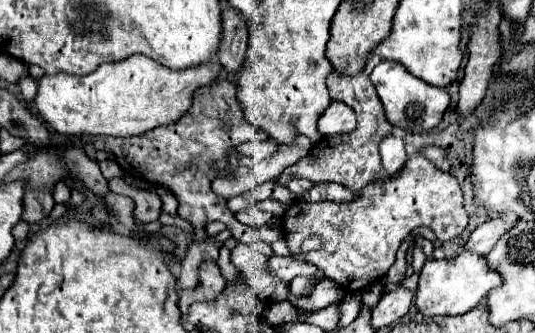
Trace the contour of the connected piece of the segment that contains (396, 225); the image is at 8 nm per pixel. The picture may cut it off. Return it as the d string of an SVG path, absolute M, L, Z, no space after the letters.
M419 152L407 158L399 176L369 182L351 202L297 200L283 216L285 242L291 256L301 254L299 246L309 234L319 234L325 248L307 252L305 260L323 270L325 278L337 282L345 292L363 292L381 280L393 266L403 240L422 226L431 228L441 242L453 240L465 230L467 212L455 176L435 170Z

